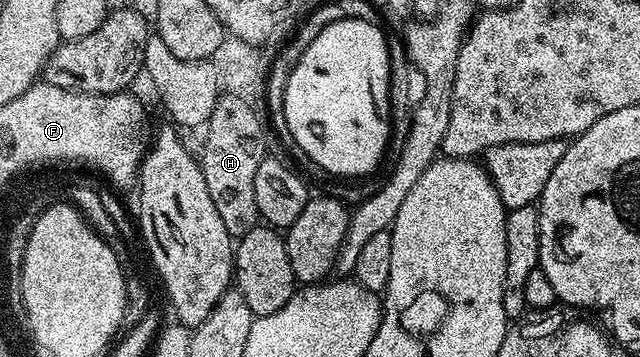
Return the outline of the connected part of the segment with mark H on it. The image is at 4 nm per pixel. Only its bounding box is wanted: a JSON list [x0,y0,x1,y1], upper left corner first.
[202,95,266,239]

